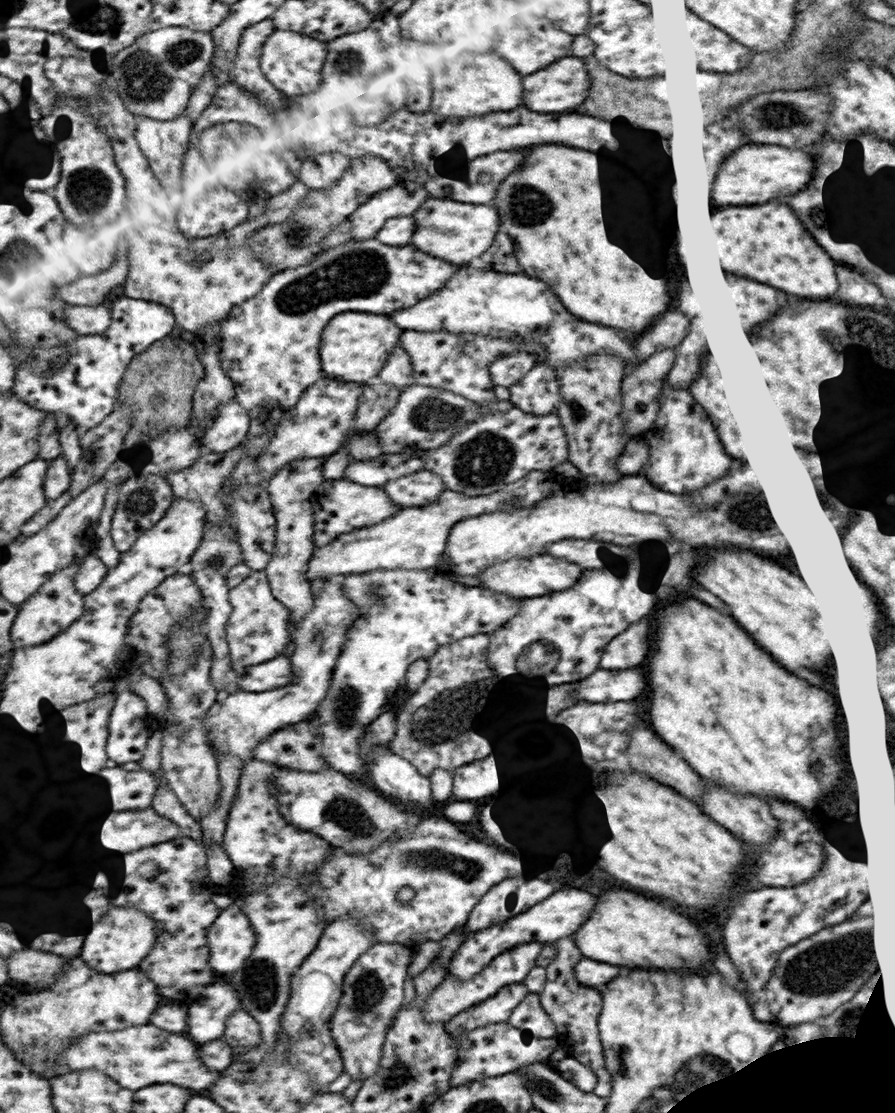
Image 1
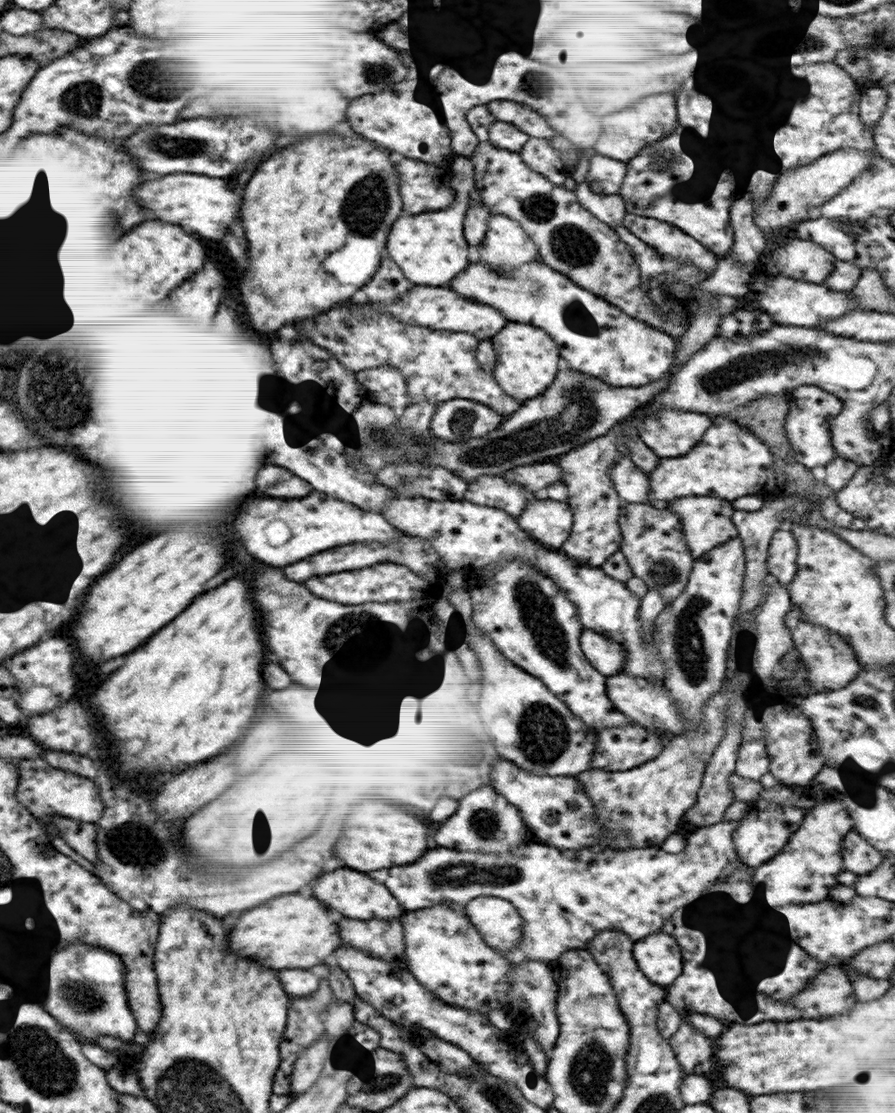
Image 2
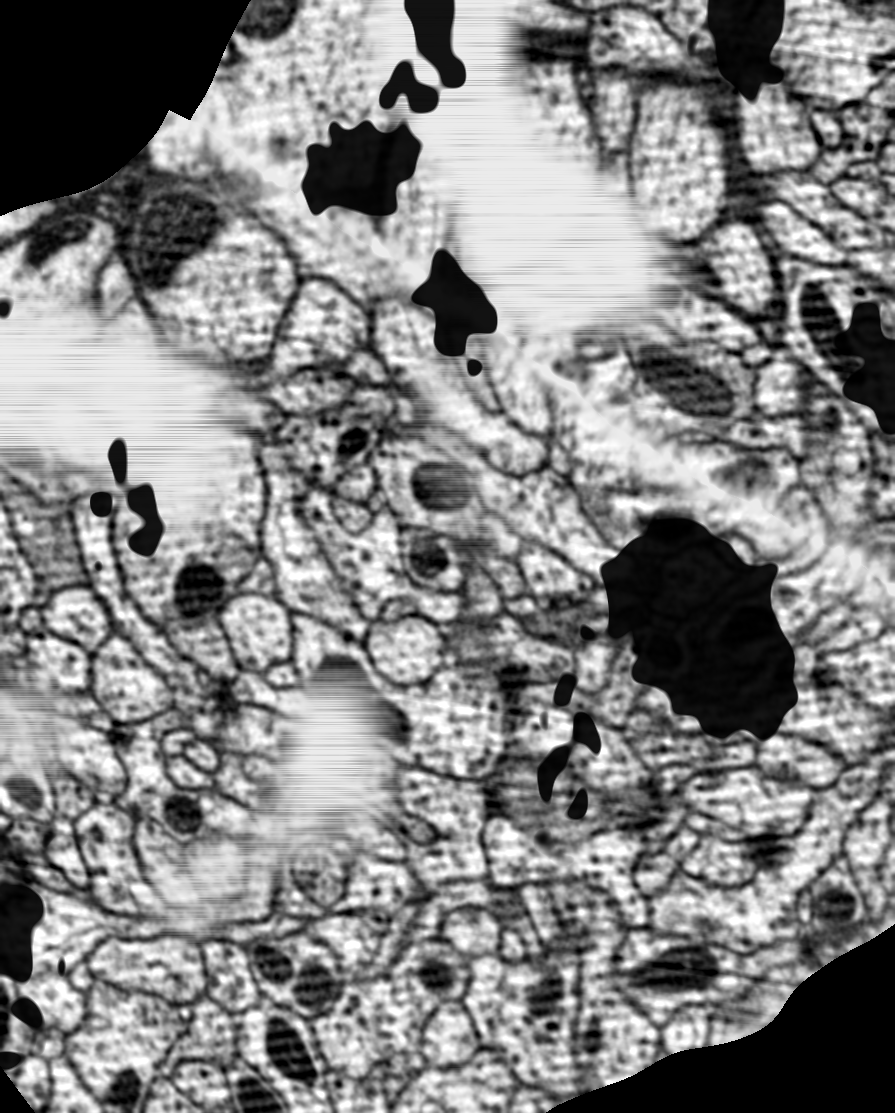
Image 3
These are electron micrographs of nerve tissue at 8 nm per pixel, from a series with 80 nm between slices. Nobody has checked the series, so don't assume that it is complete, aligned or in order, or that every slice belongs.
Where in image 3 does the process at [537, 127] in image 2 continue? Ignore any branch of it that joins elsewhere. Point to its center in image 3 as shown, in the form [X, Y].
[184, 773]

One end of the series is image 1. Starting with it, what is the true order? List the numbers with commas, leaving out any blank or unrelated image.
1, 3, 2

